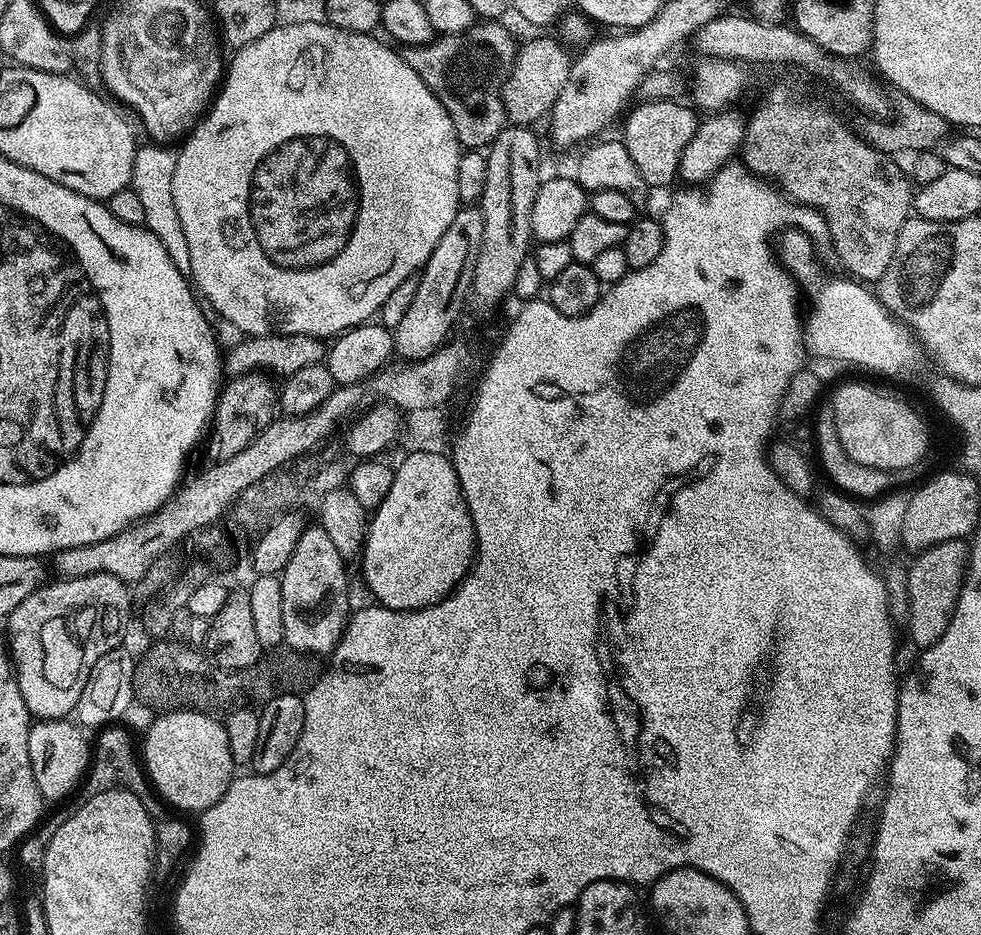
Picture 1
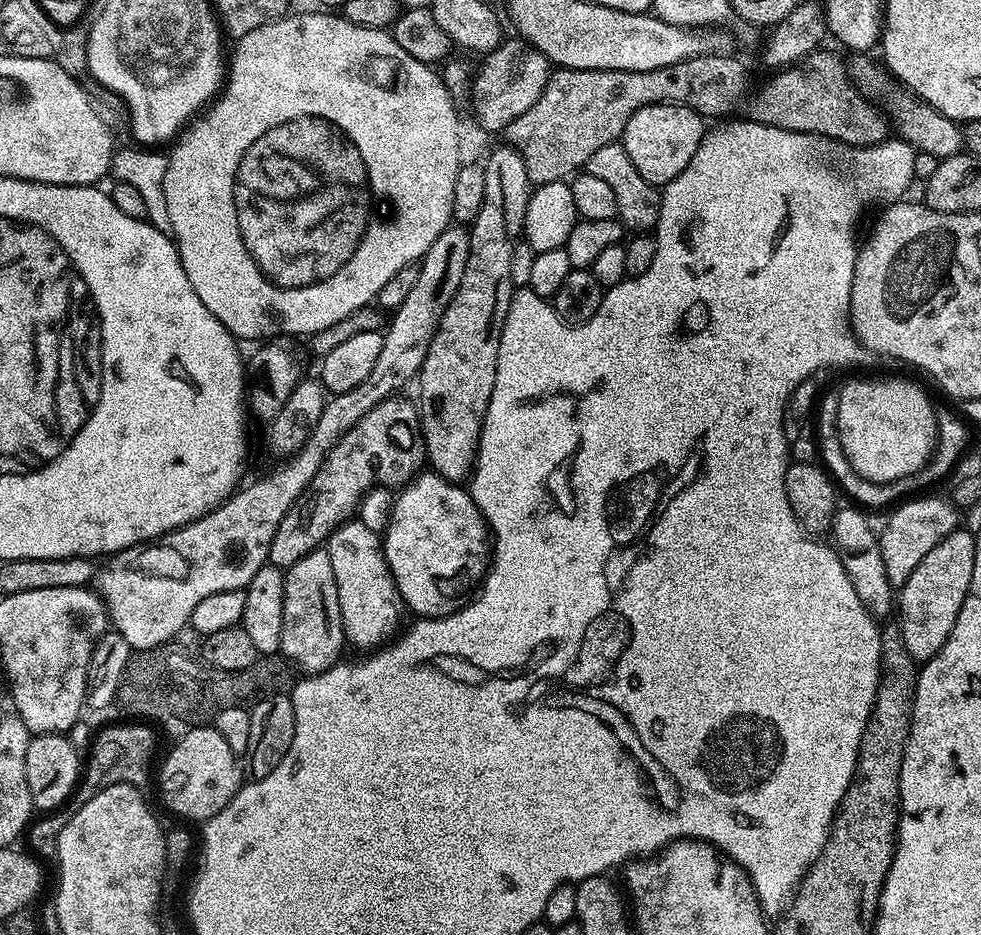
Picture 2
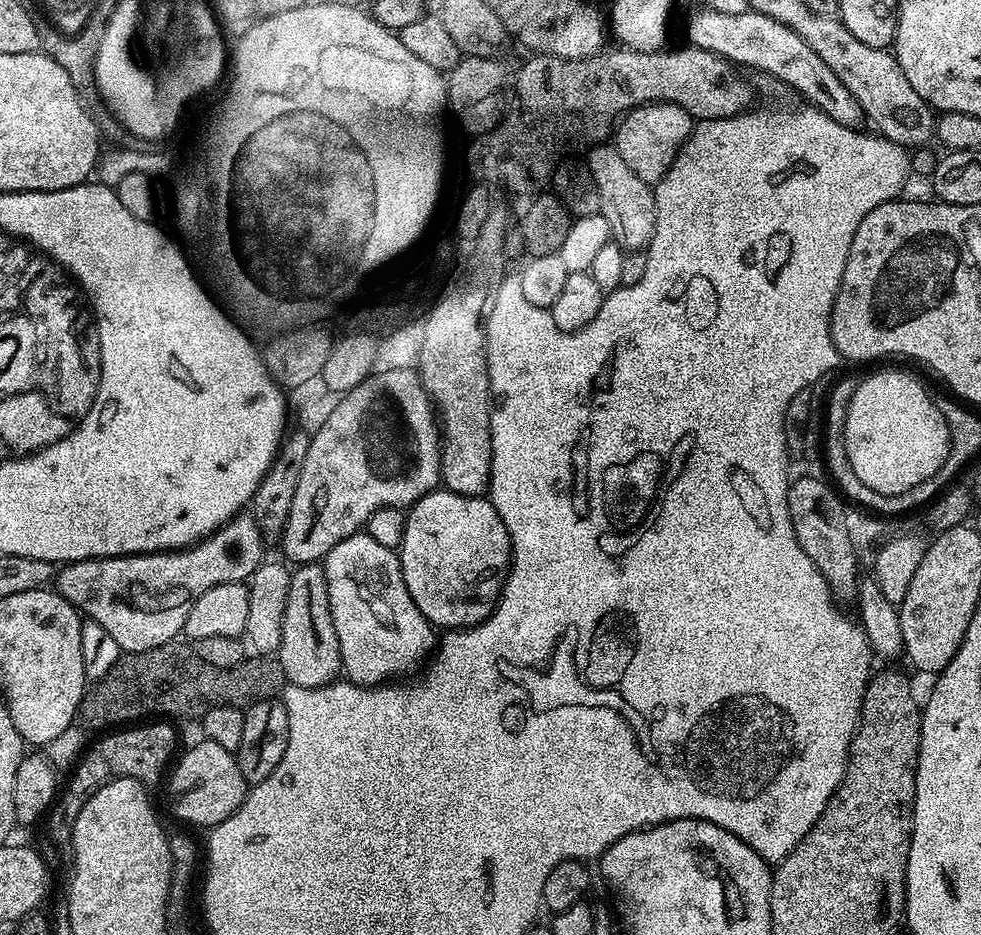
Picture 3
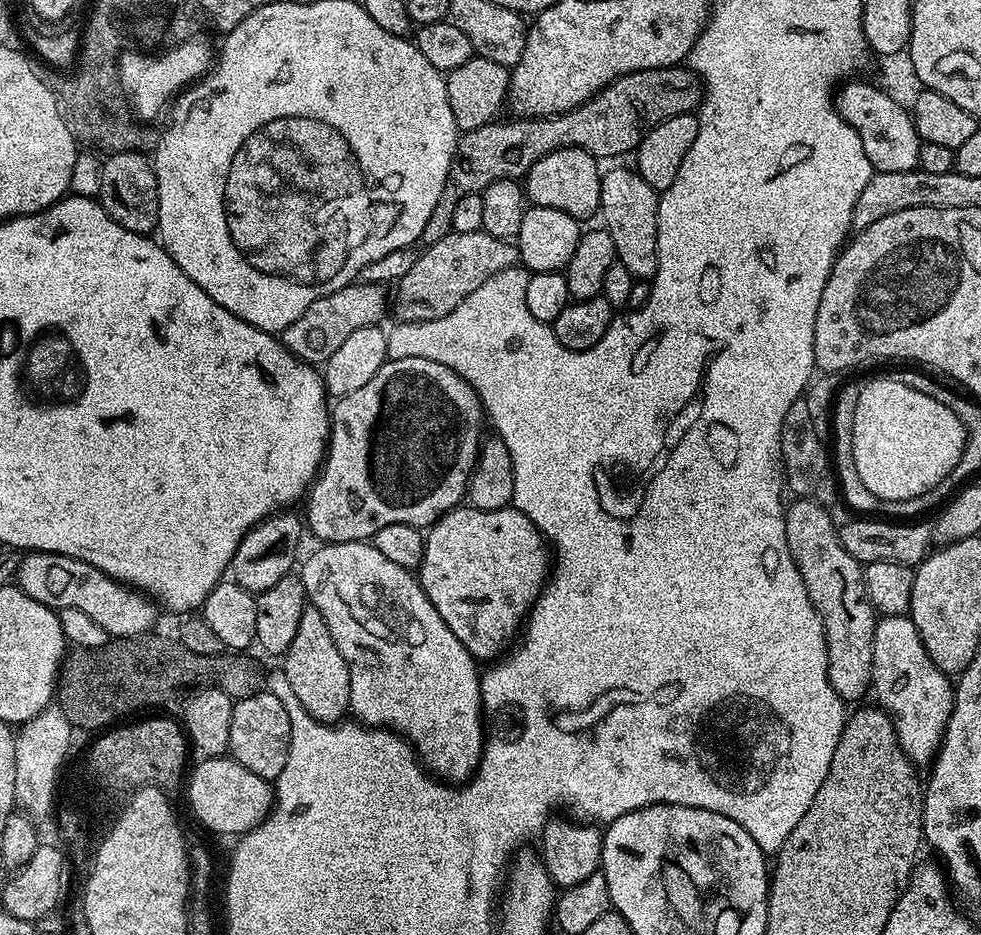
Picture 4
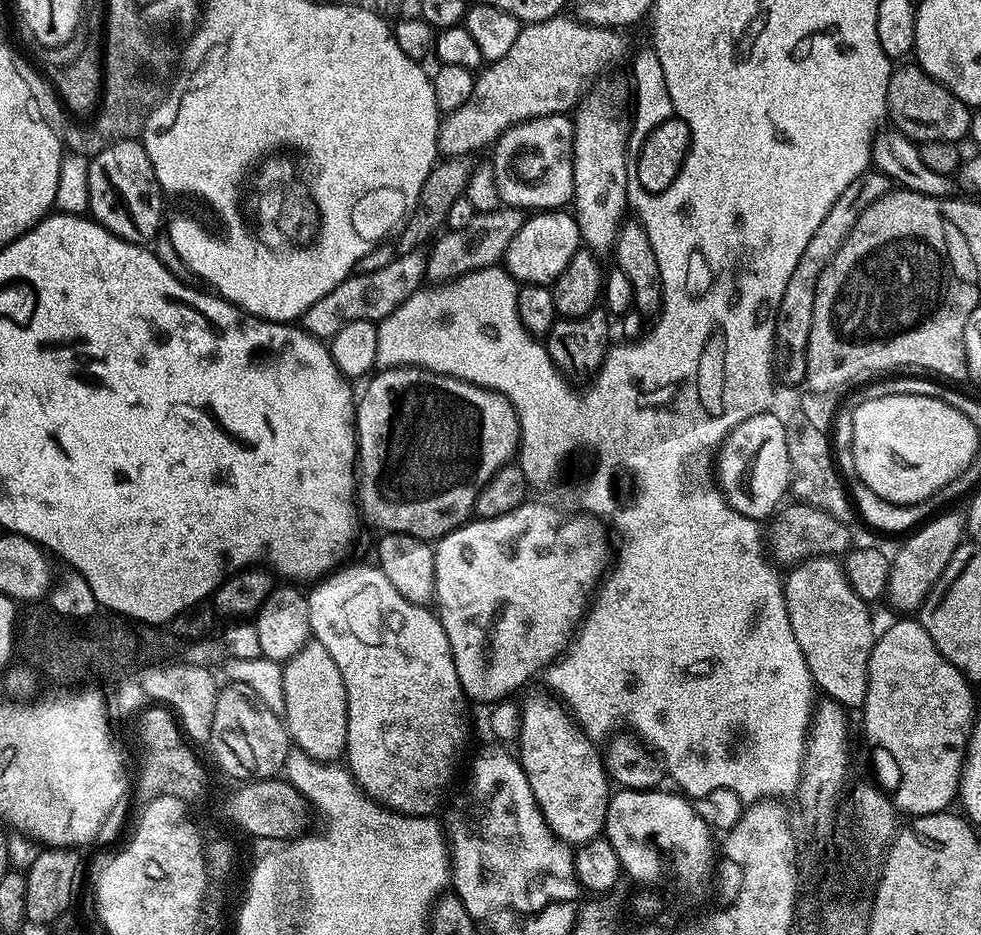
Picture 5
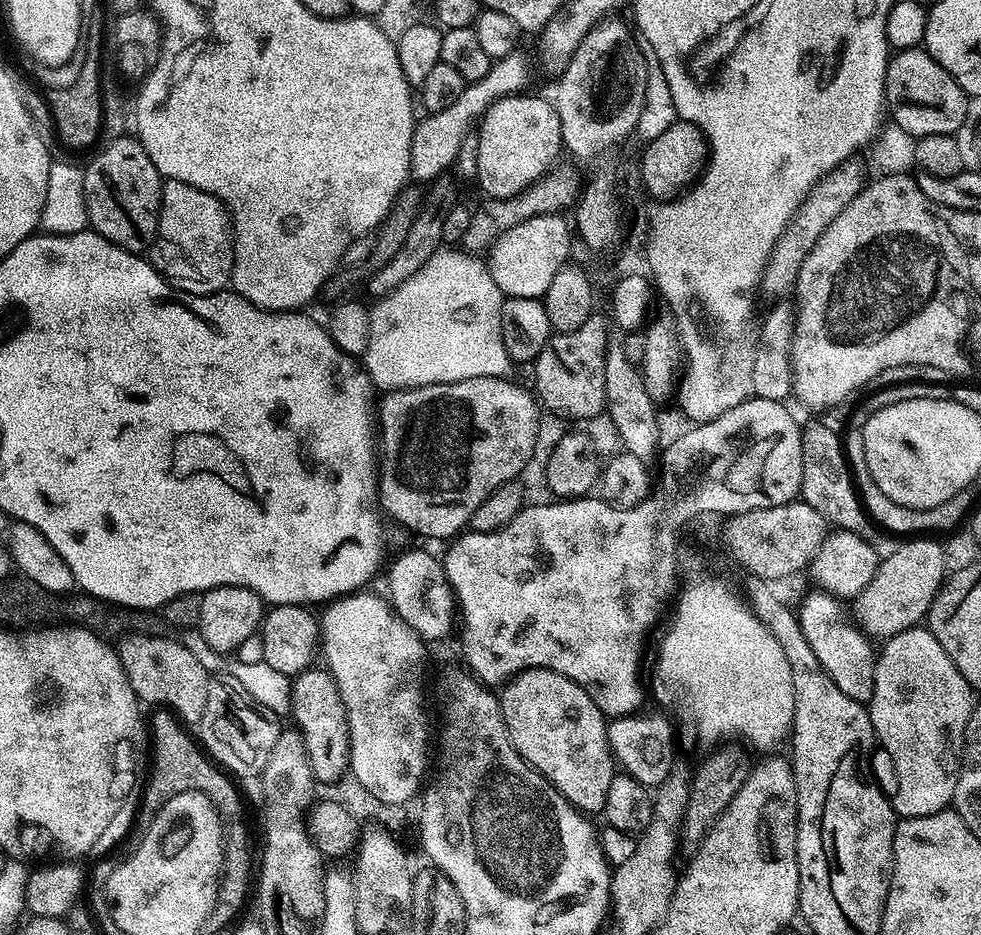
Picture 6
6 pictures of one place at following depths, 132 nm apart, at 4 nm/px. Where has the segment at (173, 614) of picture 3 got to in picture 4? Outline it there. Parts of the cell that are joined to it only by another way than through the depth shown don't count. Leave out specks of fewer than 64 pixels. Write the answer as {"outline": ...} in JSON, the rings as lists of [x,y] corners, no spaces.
{"outline":[[[29,551],[21,559],[14,580],[22,591],[30,594],[30,598],[34,598],[34,602],[42,602],[47,608],[57,610],[69,608],[78,610],[82,614],[90,614],[90,618],[94,618],[94,622],[98,622],[98,626],[102,626],[102,630],[106,630],[109,637],[142,636],[155,629],[152,627],[156,624],[157,605],[143,592],[138,592],[129,585],[119,584],[114,578],[110,578],[102,570],[98,570],[98,566],[90,566],[90,562],[82,562],[78,558],[70,558],[53,552]]]}

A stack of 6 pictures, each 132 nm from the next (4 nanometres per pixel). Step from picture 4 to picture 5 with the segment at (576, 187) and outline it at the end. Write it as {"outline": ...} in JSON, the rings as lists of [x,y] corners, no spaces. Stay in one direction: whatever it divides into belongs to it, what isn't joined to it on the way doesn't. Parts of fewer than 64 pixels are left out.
{"outline":[[[564,114],[527,120],[503,132],[491,149],[490,157],[501,201],[507,207],[521,210],[560,210],[571,205],[575,133],[573,121]]]}

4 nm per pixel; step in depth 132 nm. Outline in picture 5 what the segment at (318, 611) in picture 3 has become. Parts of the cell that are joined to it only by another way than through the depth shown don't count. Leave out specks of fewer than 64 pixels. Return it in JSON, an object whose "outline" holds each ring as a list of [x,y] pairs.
{"outline":[[[309,638],[294,658],[283,661],[282,667],[282,719],[295,747],[297,744],[303,755],[313,756],[315,760],[339,761],[348,747],[348,699],[342,670],[330,658],[326,646],[314,638]]]}

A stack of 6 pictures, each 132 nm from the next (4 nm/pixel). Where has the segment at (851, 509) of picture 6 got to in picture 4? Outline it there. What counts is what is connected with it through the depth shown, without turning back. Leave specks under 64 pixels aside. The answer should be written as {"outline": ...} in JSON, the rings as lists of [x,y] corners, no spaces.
{"outline":[[[802,398],[796,400],[794,406],[790,406],[785,420],[782,421],[780,459],[784,466],[787,487],[793,488],[797,497],[813,500],[825,506],[832,506],[832,503],[838,500],[838,481],[829,445],[818,438],[817,431],[814,430],[814,421],[809,415],[809,407]]]}

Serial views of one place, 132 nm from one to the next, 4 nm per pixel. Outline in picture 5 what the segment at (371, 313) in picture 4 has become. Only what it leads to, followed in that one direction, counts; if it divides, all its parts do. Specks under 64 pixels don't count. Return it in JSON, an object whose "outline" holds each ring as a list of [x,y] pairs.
{"outline":[[[401,251],[390,262],[390,266],[382,266],[382,270],[374,270],[365,276],[359,274],[347,276],[341,284],[334,286],[334,290],[330,290],[330,294],[318,298],[318,302],[314,302],[314,306],[310,306],[310,310],[304,312],[302,327],[304,331],[315,336],[317,340],[328,342],[331,341],[334,334],[338,334],[338,330],[342,330],[342,326],[346,326],[346,322],[358,322],[359,320],[379,322],[385,320],[391,312],[398,310],[398,306],[402,306],[402,302],[406,302],[406,298],[410,298],[415,292],[420,291],[425,283],[427,271],[428,261],[423,251]]]}

